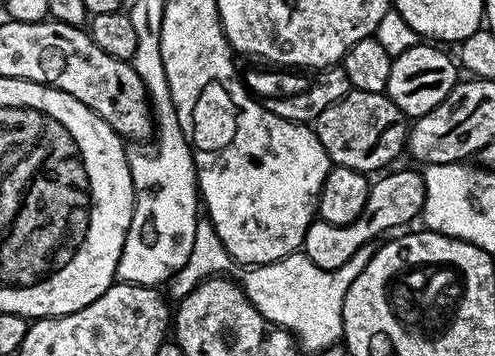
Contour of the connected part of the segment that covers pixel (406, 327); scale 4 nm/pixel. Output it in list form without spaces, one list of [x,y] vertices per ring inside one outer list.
[[[419,258],[409,262],[399,262],[398,268],[386,276],[382,292],[386,294],[388,320],[398,324],[407,335],[422,338],[438,336],[444,328],[453,327],[456,318],[455,298],[461,293],[463,276],[455,267],[433,258]]]

